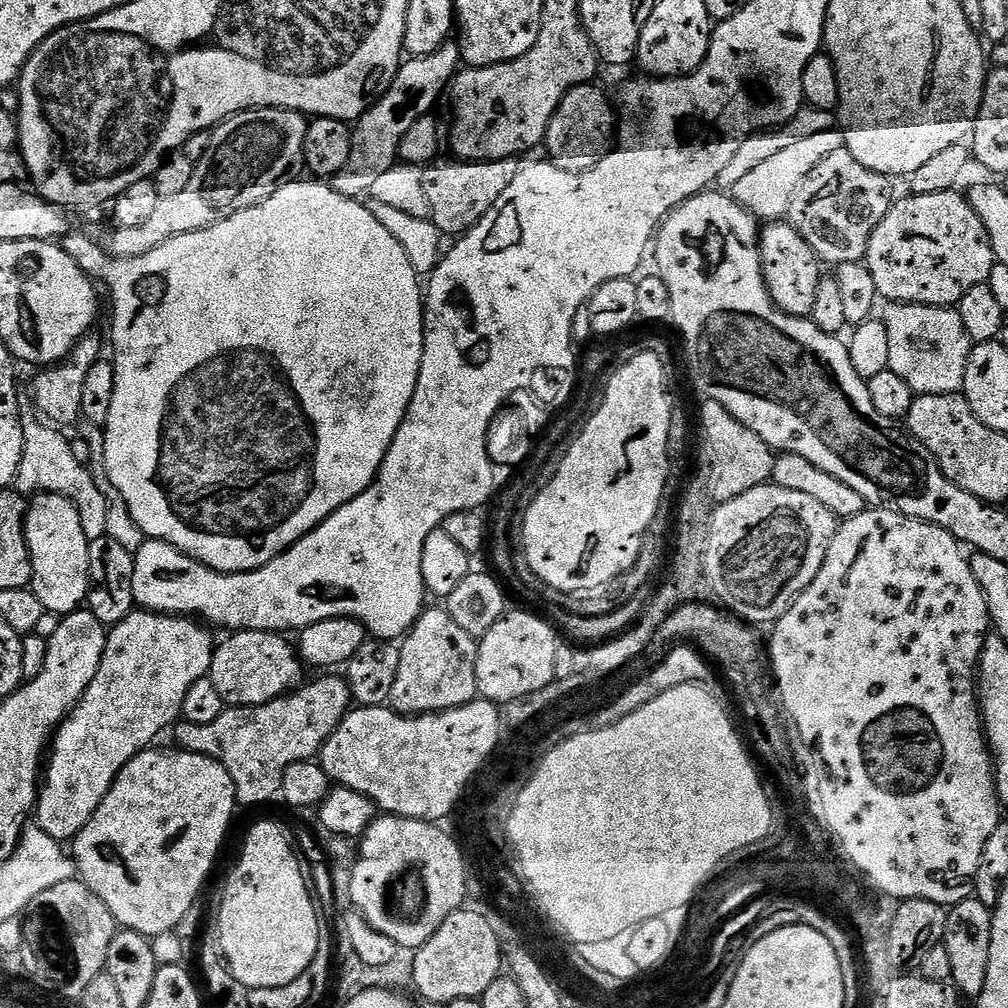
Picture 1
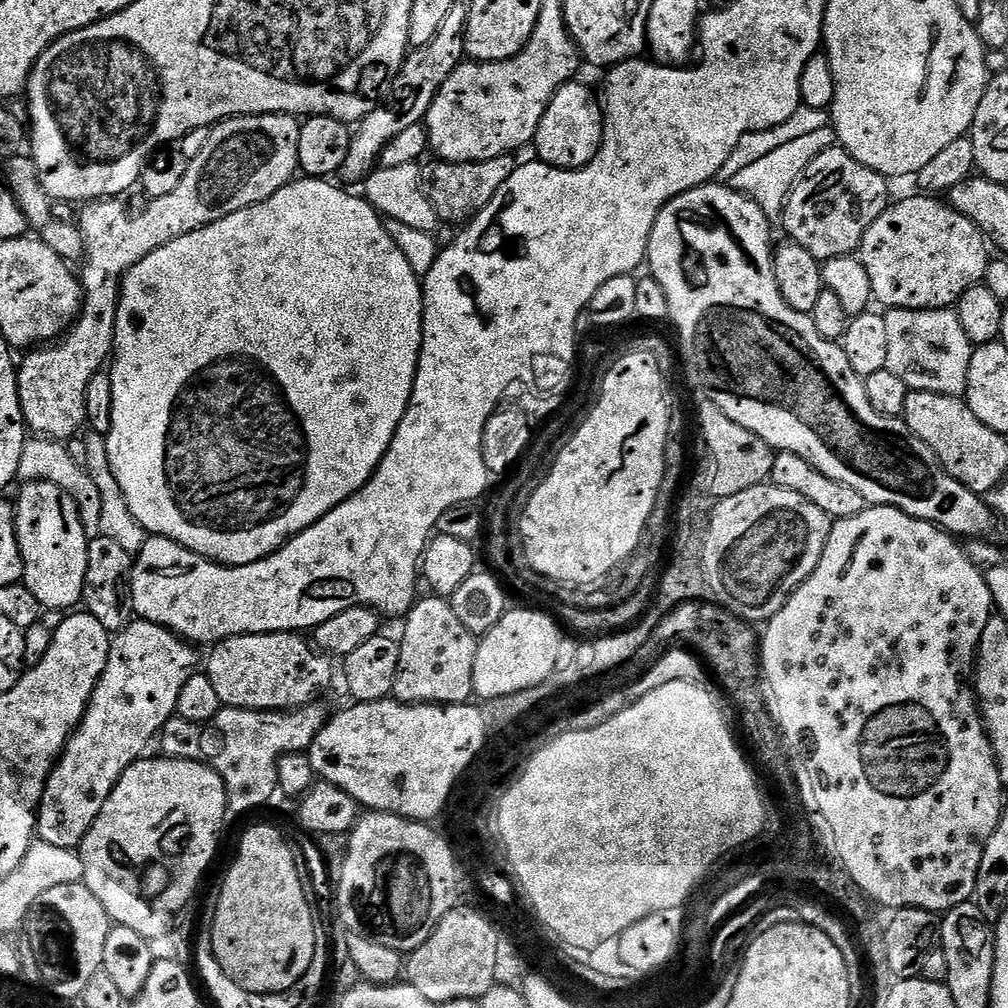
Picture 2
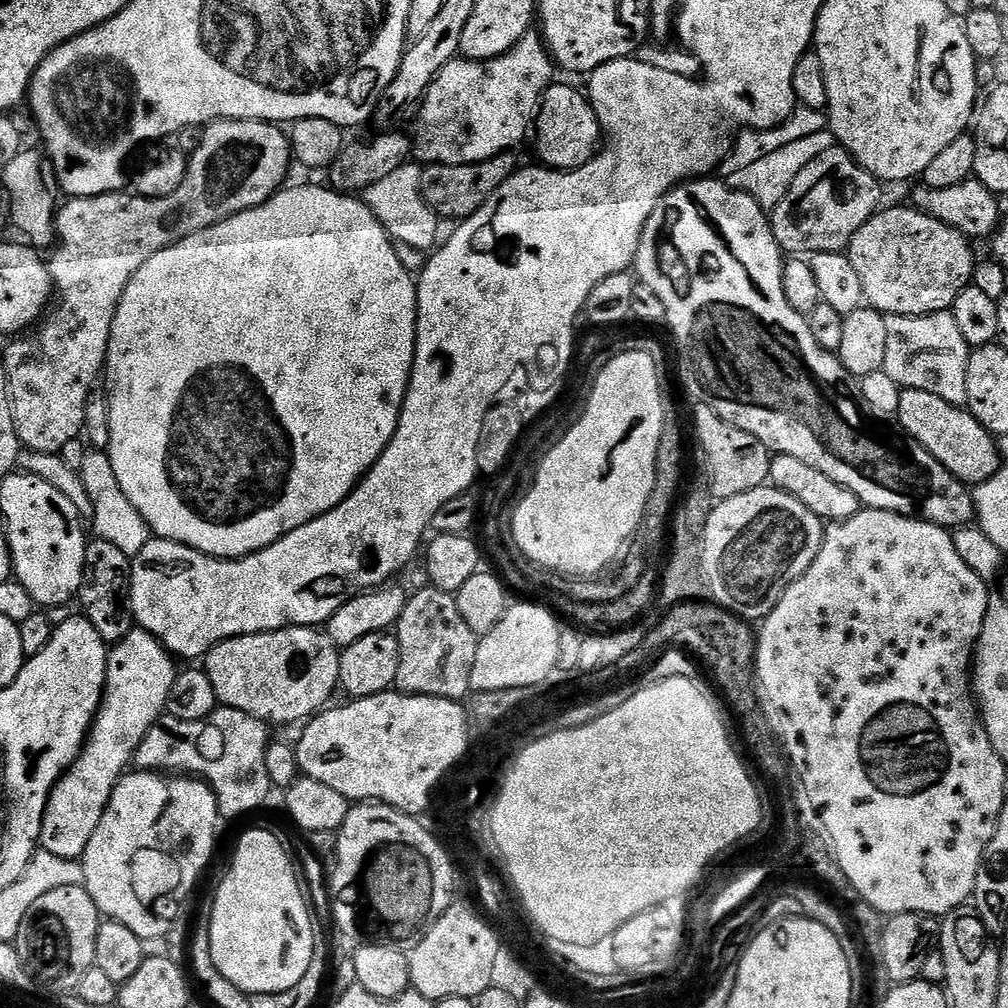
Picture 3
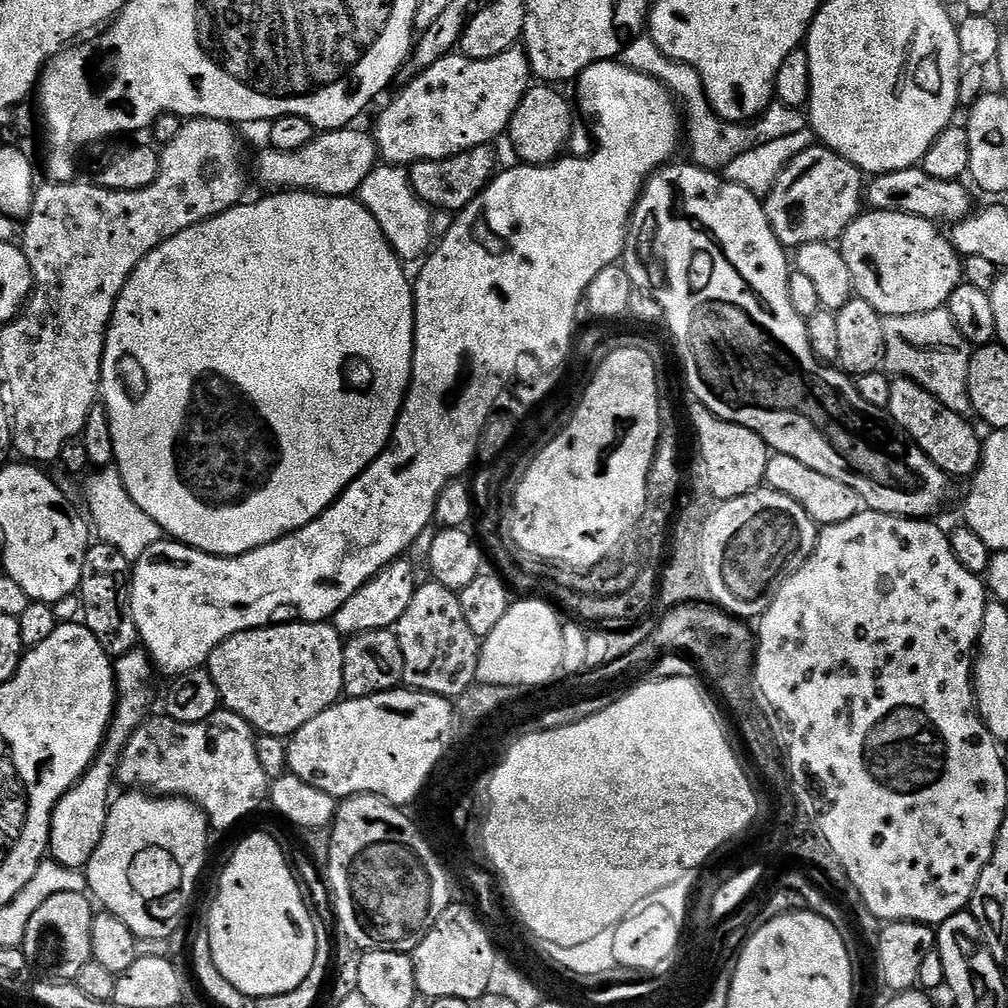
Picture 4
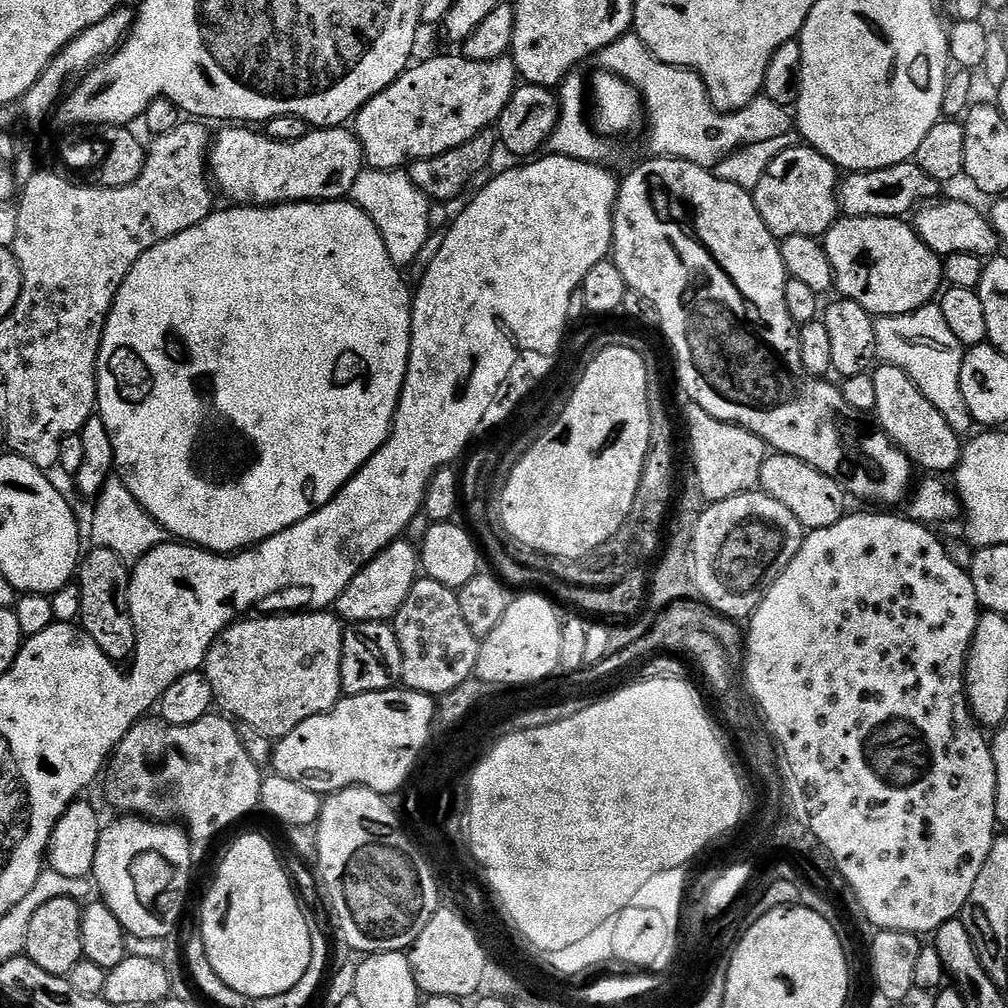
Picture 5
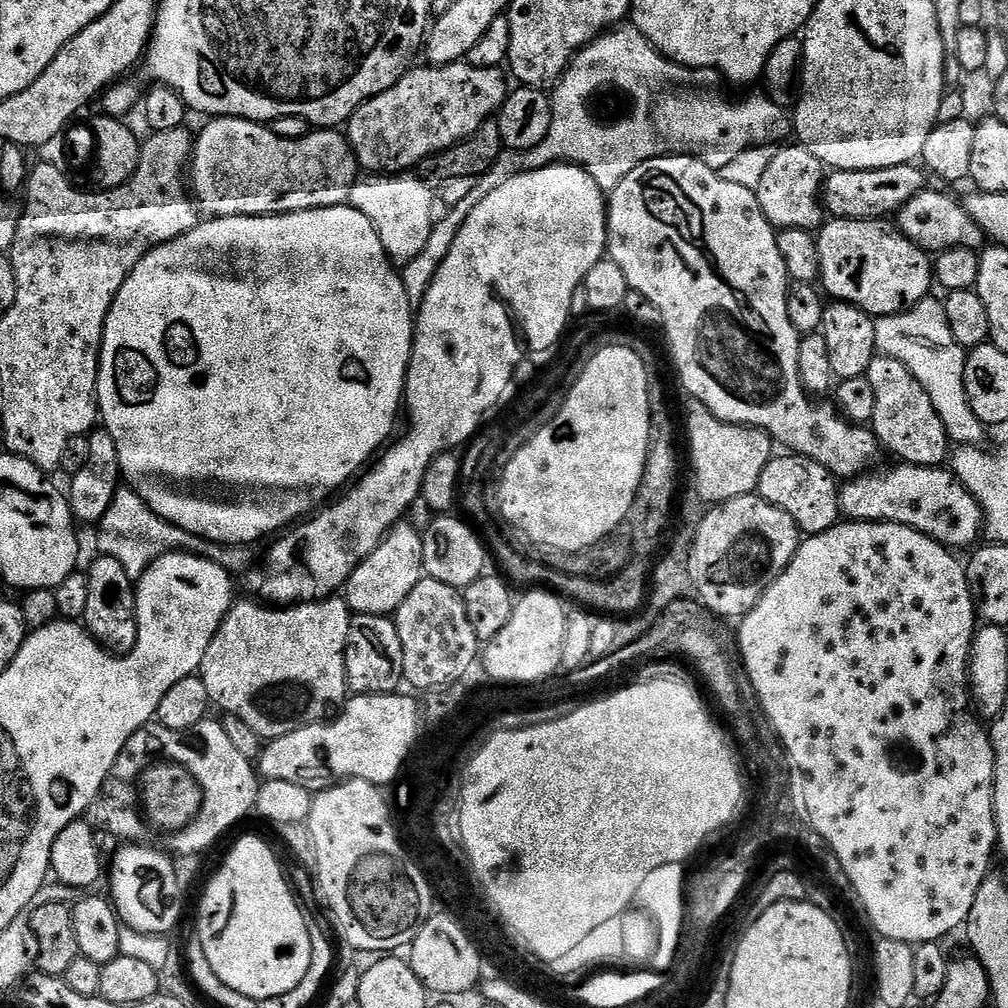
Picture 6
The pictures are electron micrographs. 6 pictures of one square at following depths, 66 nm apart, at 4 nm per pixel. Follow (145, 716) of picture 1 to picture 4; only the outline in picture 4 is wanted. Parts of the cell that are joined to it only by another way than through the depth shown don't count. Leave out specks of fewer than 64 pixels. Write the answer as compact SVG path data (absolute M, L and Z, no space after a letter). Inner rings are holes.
M137 646L131 652L115 657L114 667L116 670L116 712L112 715L112 722L108 726L108 734L100 752L96 755L94 763L88 767L84 777L74 785L69 792L60 799L58 806L52 815L50 826L50 838L48 839L48 852L51 859L64 867L79 870L87 869L94 850L98 850L98 842L102 842L102 830L106 830L106 818L110 807L110 795L108 791L112 788L112 780L117 779L120 766L120 755L124 753L126 742L136 733L140 725L149 719L152 708L152 684L148 679L154 673L152 657L148 655L143 647Z

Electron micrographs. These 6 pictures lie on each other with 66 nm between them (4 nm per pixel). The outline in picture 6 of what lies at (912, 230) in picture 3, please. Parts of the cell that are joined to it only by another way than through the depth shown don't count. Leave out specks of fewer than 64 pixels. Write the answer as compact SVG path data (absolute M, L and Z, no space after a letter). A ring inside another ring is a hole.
M835 218L829 219L827 223L819 229L816 236L816 245L818 246L818 258L820 259L820 279L819 283L824 284L823 291L827 293L833 301L842 304L853 304L862 310L866 310L874 318L878 316L897 316L899 312L906 312L908 309L913 308L918 302L929 299L931 288L934 288L934 260L929 253L924 249L919 248L914 242L910 242L910 238L906 238L903 232L895 223L889 222L887 219L881 218L878 220L838 220Z

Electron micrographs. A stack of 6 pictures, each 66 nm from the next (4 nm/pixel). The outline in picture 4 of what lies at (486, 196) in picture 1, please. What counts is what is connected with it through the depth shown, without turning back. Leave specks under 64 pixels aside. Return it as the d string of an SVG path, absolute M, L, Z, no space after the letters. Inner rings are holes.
M485 146L463 152L445 160L425 160L411 165L411 187L425 204L433 209L445 208L448 212L460 212L483 197L487 187L492 183L501 167L496 157L495 147ZM497 167L497 168L496 168Z

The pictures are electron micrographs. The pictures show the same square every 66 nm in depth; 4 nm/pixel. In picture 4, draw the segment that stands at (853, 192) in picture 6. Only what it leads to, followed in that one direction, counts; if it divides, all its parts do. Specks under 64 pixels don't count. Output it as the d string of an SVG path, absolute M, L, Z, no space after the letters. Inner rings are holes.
M923 167L907 168L897 172L881 172L871 177L866 188L866 204L878 212L905 212L933 222L945 220L948 226L965 220L974 211L972 196L958 180L939 180L924 172Z

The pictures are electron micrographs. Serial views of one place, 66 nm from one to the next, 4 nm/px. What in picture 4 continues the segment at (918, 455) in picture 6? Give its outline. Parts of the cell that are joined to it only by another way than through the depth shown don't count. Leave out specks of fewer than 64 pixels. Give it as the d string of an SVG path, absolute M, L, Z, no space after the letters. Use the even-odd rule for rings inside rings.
M896 378L892 380L890 402L886 409L887 415L897 428L903 428L908 437L921 448L939 468L948 473L949 477L971 477L981 464L982 440L964 421L959 412L950 410L934 394L930 394L913 380Z

